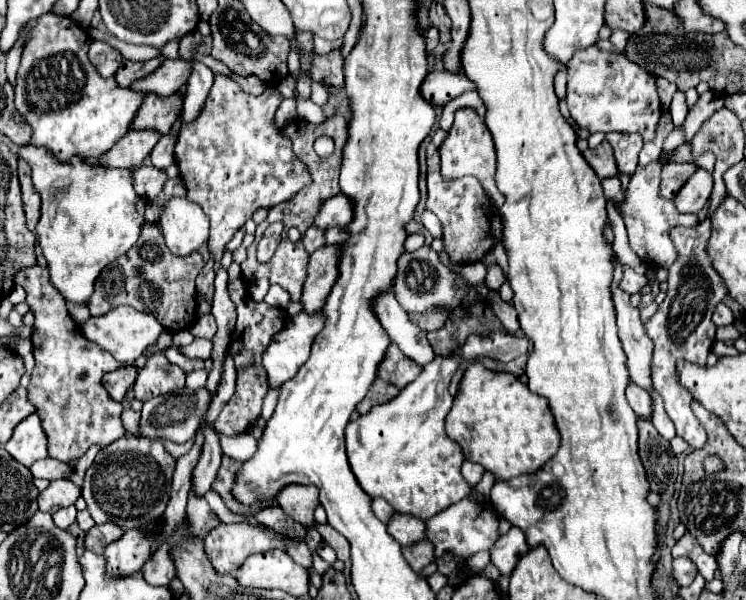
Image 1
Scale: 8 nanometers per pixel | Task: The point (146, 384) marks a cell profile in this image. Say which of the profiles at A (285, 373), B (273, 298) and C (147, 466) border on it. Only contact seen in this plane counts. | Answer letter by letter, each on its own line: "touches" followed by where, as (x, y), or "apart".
A: apart
B: apart
C: apart

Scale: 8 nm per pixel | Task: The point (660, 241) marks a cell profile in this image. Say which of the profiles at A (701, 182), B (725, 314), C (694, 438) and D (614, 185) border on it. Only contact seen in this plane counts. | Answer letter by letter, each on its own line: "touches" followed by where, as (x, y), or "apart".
A: touches (679, 211)
B: apart
C: touches (673, 242)
D: touches (623, 201)

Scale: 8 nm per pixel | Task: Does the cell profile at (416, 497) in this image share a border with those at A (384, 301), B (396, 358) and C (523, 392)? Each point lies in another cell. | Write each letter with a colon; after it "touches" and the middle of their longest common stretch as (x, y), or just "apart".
A: touches (429, 361)
B: touches (412, 380)
C: touches (447, 433)

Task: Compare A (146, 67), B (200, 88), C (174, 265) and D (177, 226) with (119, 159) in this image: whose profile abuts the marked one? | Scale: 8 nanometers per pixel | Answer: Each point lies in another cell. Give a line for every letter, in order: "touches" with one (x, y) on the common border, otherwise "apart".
A: apart
B: apart
C: apart
D: apart

